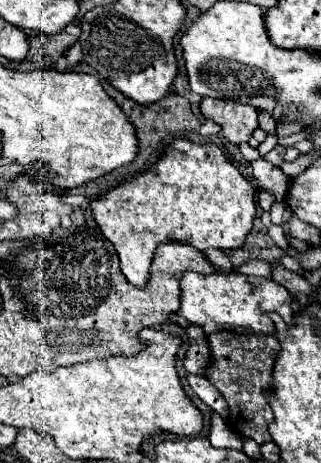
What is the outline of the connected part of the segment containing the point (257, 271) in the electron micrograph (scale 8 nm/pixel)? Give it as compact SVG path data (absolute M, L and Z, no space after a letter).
M246 260L242 266L236 268L242 274L252 274L252 276L262 276L262 278L270 278L272 270L270 264L264 260Z

